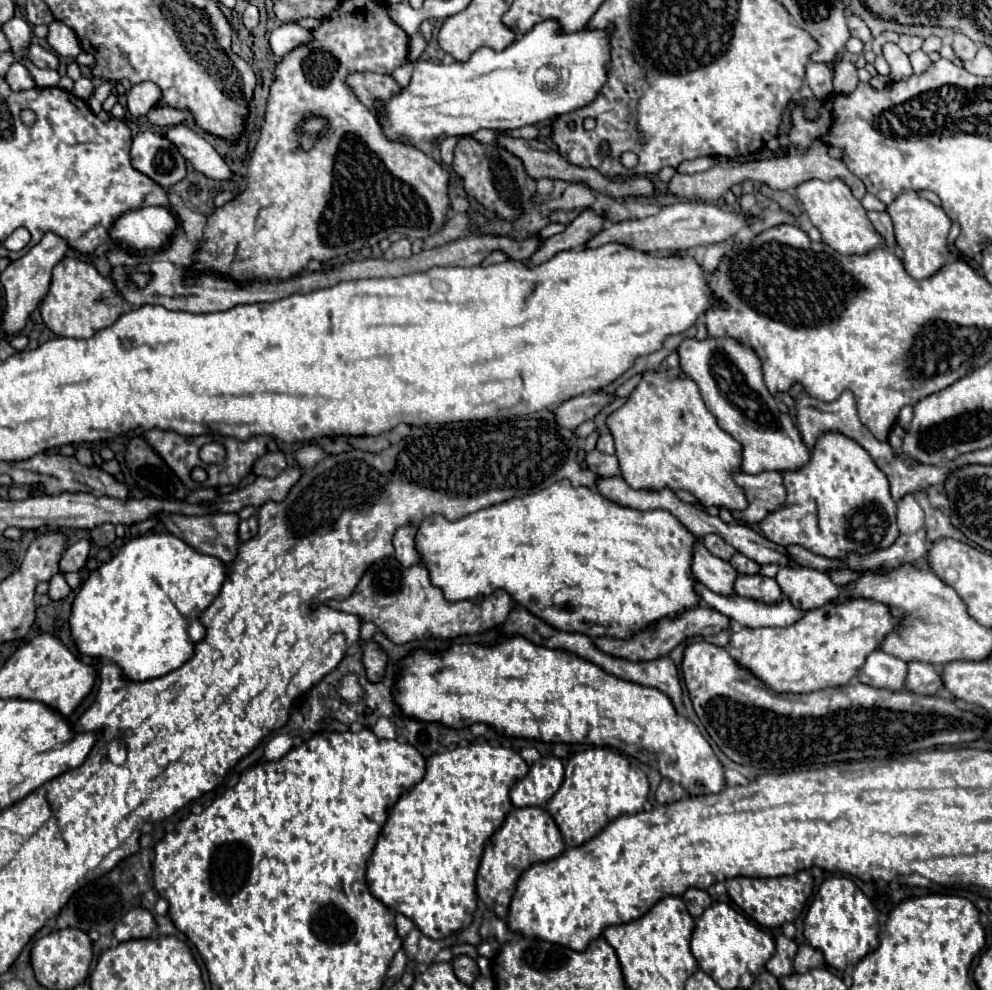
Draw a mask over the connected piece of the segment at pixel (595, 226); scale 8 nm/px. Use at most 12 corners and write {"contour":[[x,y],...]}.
{"contour":[[581,212],[561,234],[543,242],[527,260],[531,266],[563,250],[583,248],[605,218]]}

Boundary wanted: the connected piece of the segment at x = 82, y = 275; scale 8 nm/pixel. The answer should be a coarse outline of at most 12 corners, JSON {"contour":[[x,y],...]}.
{"contour":[[63,258],[41,304],[53,334],[91,338],[123,314],[113,282]]}

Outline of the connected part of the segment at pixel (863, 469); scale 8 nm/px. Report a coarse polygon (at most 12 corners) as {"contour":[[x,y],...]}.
{"contour":[[827,432],[763,536],[825,558],[899,536],[889,480]]}

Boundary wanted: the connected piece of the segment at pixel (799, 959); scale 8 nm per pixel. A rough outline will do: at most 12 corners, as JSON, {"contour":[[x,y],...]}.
{"contour":[[801,944],[793,958],[795,972],[823,968],[819,950]]}

